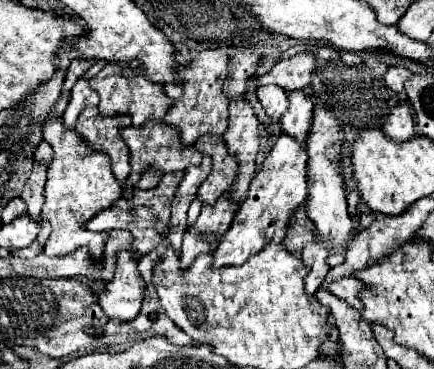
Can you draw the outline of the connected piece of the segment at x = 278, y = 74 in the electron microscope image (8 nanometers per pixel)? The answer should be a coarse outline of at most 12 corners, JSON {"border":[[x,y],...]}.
{"border":[[301,52],[257,78],[287,92],[311,84],[315,54]]}

